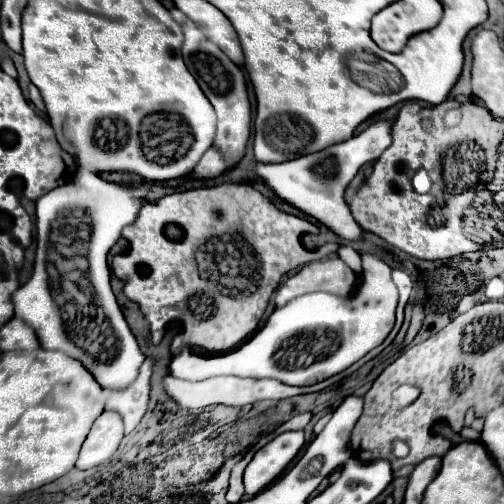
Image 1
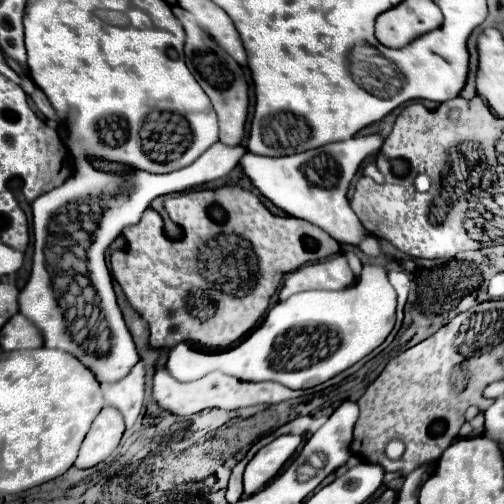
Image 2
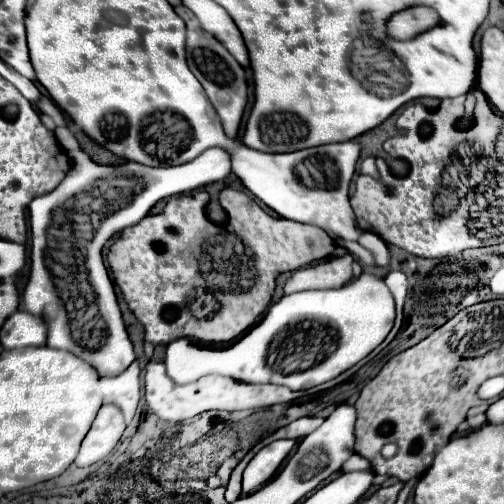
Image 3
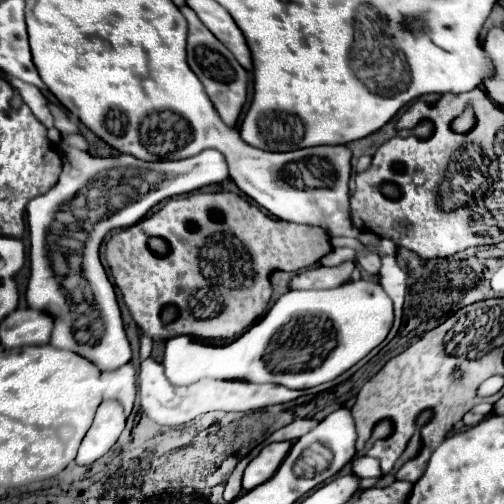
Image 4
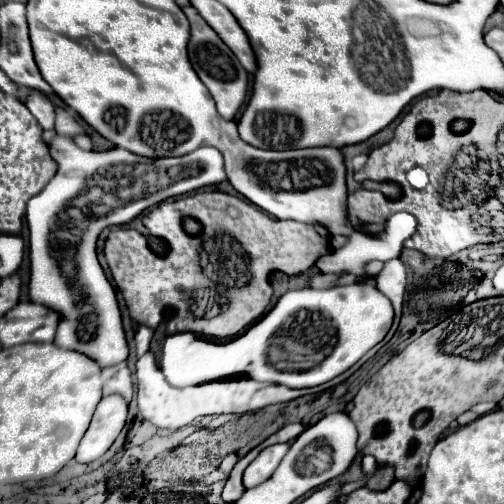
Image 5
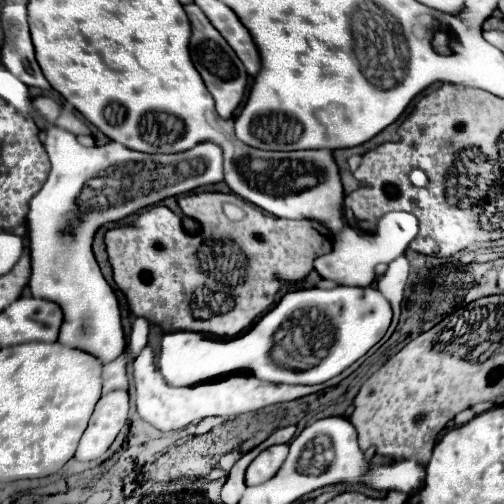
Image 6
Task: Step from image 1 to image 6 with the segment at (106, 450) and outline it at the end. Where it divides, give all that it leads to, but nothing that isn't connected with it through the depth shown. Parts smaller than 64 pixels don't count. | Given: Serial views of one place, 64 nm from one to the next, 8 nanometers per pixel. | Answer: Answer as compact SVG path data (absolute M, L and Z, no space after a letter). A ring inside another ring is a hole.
M116 390L104 394L98 400L96 410L88 422L88 428L78 444L76 460L90 462L102 456L122 430L126 416L128 416L128 392Z

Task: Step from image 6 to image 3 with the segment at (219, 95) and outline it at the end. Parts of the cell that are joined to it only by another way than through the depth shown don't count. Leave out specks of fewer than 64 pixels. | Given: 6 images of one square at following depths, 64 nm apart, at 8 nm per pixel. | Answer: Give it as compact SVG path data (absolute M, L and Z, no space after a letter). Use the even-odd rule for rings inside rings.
M176 6L174 12L186 22L186 32L188 32L188 38L186 38L188 68L192 70L192 74L198 78L198 82L206 90L212 106L216 108L216 112L220 116L220 122L222 122L222 128L226 132L226 136L228 138L236 138L238 136L238 128L240 128L240 122L242 122L242 116L244 116L246 100L248 100L248 96L246 96L246 90L248 90L246 72L232 58L232 54L212 34L208 34L206 30L200 28L196 16L186 6Z

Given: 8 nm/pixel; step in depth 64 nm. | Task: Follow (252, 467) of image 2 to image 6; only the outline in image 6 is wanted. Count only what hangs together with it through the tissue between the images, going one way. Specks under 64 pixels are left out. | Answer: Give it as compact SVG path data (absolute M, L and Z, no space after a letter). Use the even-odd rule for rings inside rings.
M278 444L260 452L246 470L246 486L256 486L256 484L270 480L278 472L282 462L286 460L286 454L289 452L288 446L289 444Z

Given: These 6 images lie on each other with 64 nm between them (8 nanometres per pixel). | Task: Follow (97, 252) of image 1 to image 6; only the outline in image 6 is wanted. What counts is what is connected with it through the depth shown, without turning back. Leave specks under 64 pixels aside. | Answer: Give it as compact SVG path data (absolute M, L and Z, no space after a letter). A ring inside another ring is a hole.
M46 126L46 142L48 156L52 162L52 172L42 186L42 190L32 198L32 210L28 212L28 230L30 230L30 260L32 260L32 276L30 276L30 290L34 298L56 302L62 308L64 322L60 326L58 342L68 348L84 350L96 356L102 364L108 364L122 356L126 350L126 340L120 324L120 308L118 298L112 292L110 284L104 280L100 266L92 252L94 234L102 224L118 222L146 206L152 206L164 198L186 194L194 188L222 182L222 150L212 144L204 142L188 152L180 154L156 154L148 156L142 152L134 152L124 148L122 144L110 142L106 146L92 146L84 148L78 144L76 136L64 132L56 126Z

